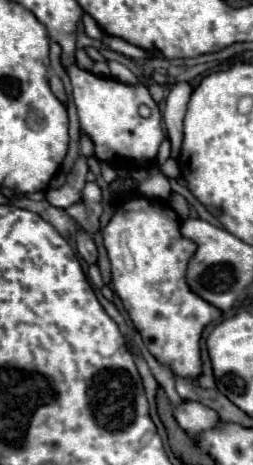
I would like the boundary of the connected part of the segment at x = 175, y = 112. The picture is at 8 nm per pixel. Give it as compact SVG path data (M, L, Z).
M178 82L172 86L172 90L168 92L166 98L166 106L164 106L164 124L166 124L166 132L172 144L172 152L170 158L178 160L180 156L180 148L182 148L182 128L184 128L184 114L188 108L188 100L192 94L192 86L186 82Z

